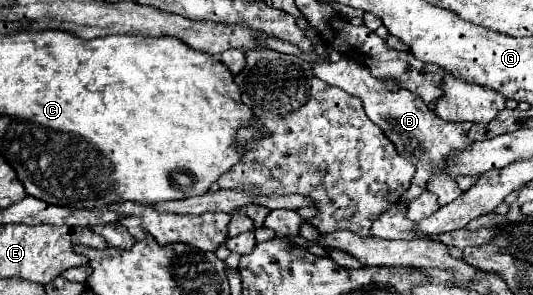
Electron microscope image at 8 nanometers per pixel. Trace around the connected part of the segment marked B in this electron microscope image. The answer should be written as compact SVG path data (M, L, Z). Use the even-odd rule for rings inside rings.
M341 59L337 63L323 61L323 63L313 63L311 69L313 69L313 75L319 77L321 81L359 97L365 103L367 117L375 125L381 127L381 131L395 145L397 153L401 157L405 157L417 169L409 191L401 197L403 203L411 203L413 199L417 199L423 193L423 189L427 187L427 179L449 163L447 157L453 151L463 151L473 145L473 139L469 139L471 123L451 125L447 121L439 121L439 117L435 117L435 113L415 93L411 93L407 89L389 91L379 79L371 77L371 73L365 69L365 65L359 65L357 61L351 61L351 59Z

